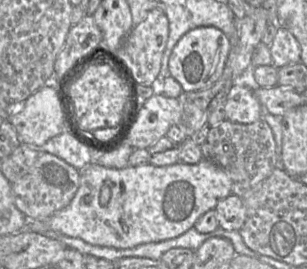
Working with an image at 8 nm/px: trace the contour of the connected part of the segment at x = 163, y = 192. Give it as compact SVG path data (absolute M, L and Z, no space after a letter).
M204 158L197 164L178 162L155 166L147 163L121 169L92 161L79 172L79 187L69 205L43 221L27 221L27 228L23 230L55 231L94 246L133 248L182 235L198 218L232 194L230 177Z

